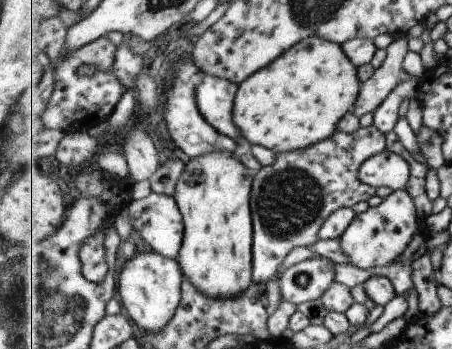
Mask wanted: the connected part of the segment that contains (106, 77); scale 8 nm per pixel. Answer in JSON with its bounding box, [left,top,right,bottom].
[35,28,126,134]

